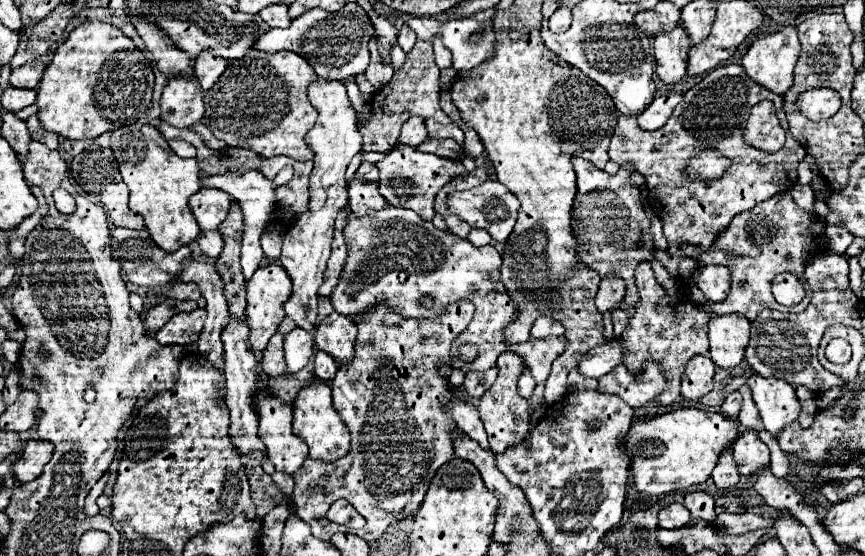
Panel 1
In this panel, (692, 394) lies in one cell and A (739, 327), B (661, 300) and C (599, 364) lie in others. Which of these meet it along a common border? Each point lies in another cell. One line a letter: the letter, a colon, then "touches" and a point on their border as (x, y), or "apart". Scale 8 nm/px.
A: touches (711, 360)
B: touches (683, 372)
C: apart

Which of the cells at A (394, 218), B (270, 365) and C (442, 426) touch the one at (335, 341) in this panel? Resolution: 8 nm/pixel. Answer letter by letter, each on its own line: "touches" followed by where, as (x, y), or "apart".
A: touches (346, 316)
B: apart
C: touches (354, 347)

